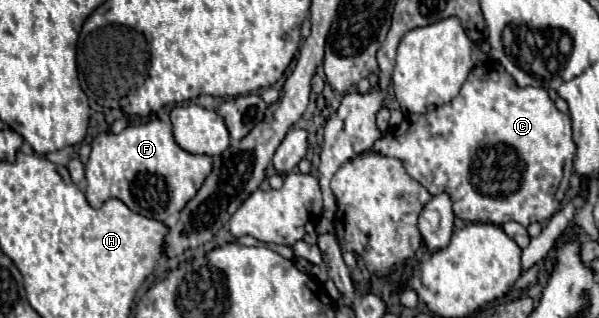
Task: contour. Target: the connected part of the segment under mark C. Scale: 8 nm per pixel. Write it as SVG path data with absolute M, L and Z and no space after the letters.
M488 60L470 72L452 102L436 108L436 130L432 130L432 134L428 134L428 118L420 118L420 114L408 114L388 138L384 134L366 154L398 158L406 172L432 196L446 192L452 198L454 214L464 222L490 222L498 226L510 220L522 226L544 222L558 210L564 192L568 190L568 178L572 174L572 162L576 154L576 144L572 142L572 120L570 114L562 114L554 106L544 88L520 88L512 84L516 84L514 78L498 62Z

